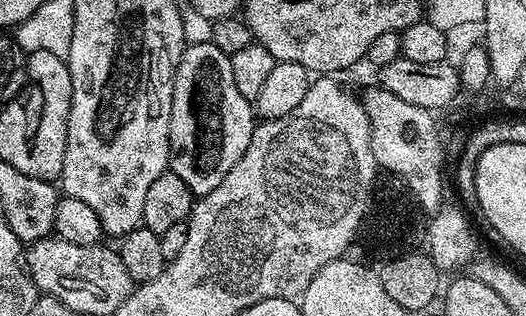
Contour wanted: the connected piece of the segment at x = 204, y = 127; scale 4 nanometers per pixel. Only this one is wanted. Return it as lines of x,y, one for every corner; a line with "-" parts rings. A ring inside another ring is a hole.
212,41
187,45
174,77
169,169
188,184
191,194
212,192
232,172
252,140
255,125
253,105
240,96
236,80
232,80
230,55
216,48

